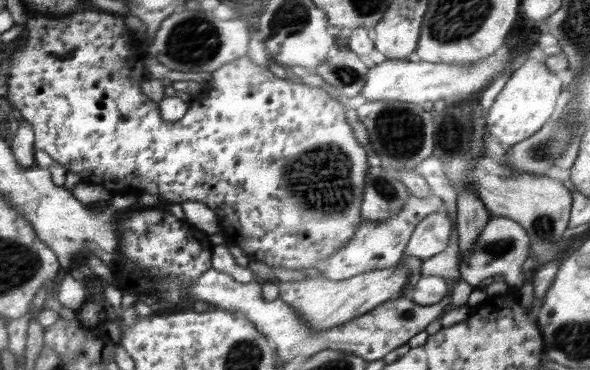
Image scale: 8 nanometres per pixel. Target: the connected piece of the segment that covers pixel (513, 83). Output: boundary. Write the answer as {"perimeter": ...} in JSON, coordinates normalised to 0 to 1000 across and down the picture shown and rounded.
{"perimeter":[[[897,122],[890,154],[871,184],[824,314],[824,343],[832,373],[859,403],[883,389],[919,346],[931,324],[951,249],[951,205],[944,211],[944,197],[931,195],[922,168],[912,165],[900,149],[902,124]]]}

